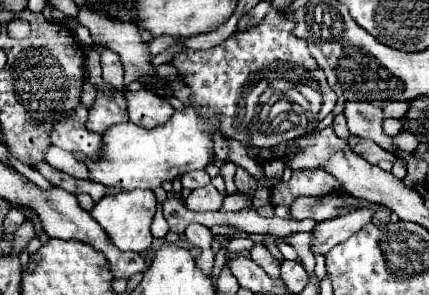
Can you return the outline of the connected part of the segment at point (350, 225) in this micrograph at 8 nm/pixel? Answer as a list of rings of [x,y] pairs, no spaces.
[[[365,206],[365,208],[359,208],[359,210],[347,212],[347,214],[339,216],[339,218],[325,220],[325,222],[317,224],[315,230],[313,230],[315,240],[311,244],[311,250],[327,254],[335,244],[347,240],[351,234],[359,232],[365,224],[369,224],[373,214],[375,214],[375,210]]]

